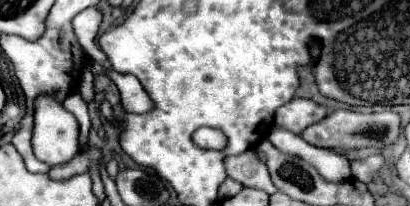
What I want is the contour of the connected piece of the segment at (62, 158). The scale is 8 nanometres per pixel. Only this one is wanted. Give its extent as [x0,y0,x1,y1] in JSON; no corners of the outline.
[33,96,79,168]

